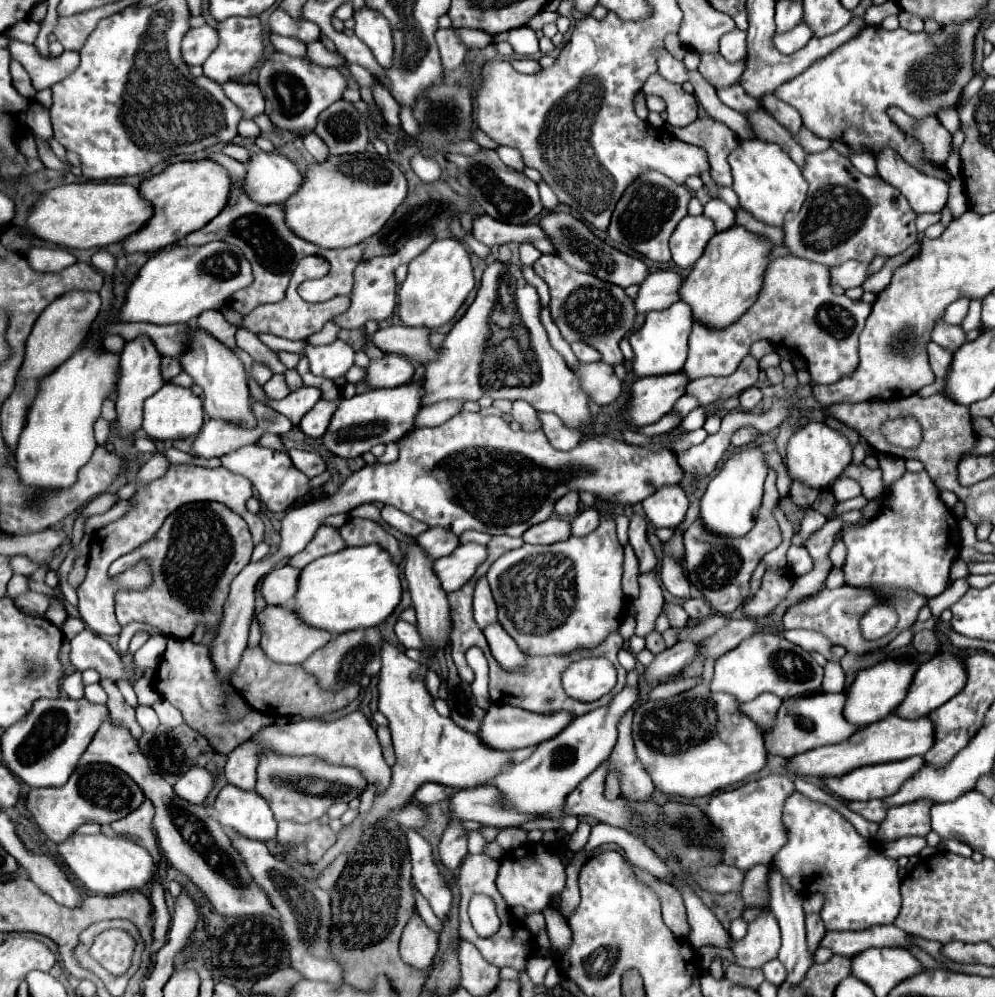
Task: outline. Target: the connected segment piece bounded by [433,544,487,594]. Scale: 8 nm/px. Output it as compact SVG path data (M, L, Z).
M463 544L457 546L449 556L435 560L433 572L441 580L441 586L447 594L461 588L477 570L477 566L485 560L487 548L479 544Z

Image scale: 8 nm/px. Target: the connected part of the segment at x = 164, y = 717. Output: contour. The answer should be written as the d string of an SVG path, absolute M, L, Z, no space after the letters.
M159 698L159 700L153 704L153 710L157 712L159 722L165 724L165 726L169 726L169 728L175 728L175 726L181 726L181 724L183 724L181 712L179 712L173 704L169 704L167 700L163 700L163 698Z

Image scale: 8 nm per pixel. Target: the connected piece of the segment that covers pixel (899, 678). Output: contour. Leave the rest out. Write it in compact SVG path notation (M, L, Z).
M891 658L879 662L871 668L861 670L857 674L855 682L845 690L847 702L843 708L843 716L855 726L867 726L871 722L887 718L905 698L905 692L913 680L915 670L917 670L917 666L911 664L909 660L891 660Z

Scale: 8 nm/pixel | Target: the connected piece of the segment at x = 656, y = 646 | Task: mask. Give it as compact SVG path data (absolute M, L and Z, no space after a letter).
M655 630L645 636L645 642L647 642L647 650L651 650L653 654L659 654L659 652L665 650L665 642L663 642L661 634L655 632Z

